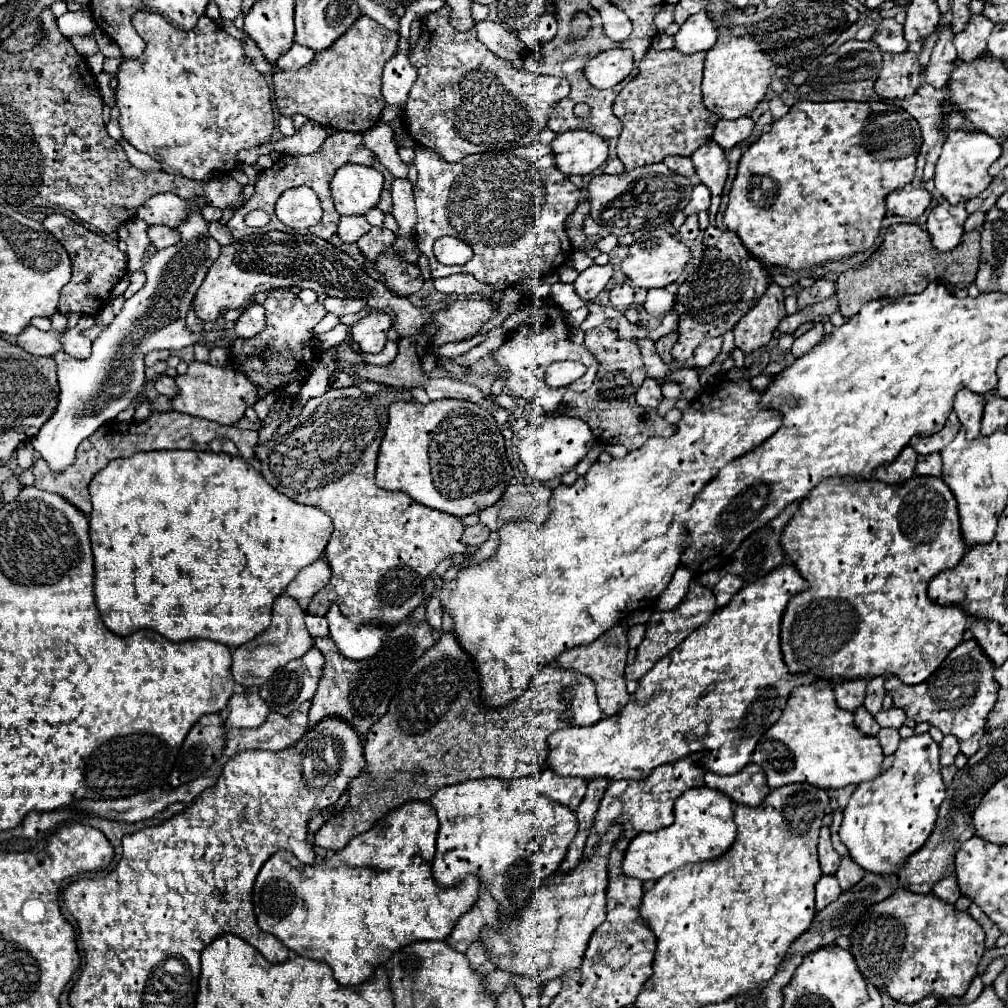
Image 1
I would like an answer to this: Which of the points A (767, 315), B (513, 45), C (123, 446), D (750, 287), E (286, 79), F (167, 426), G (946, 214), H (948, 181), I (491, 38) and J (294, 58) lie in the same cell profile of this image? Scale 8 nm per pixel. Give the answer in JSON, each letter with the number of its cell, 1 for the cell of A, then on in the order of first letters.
{"A":1,"B":2,"C":3,"D":4,"E":5,"F":3,"G":6,"H":7,"I":2,"J":8}

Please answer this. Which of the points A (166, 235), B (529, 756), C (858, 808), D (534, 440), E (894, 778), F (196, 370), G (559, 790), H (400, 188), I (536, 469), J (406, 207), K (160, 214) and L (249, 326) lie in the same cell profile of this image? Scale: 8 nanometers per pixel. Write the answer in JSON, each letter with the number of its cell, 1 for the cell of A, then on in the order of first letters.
{"A":1,"B":2,"C":3,"D":4,"E":3,"F":5,"G":6,"H":7,"I":4,"J":7,"K":8,"L":9}

